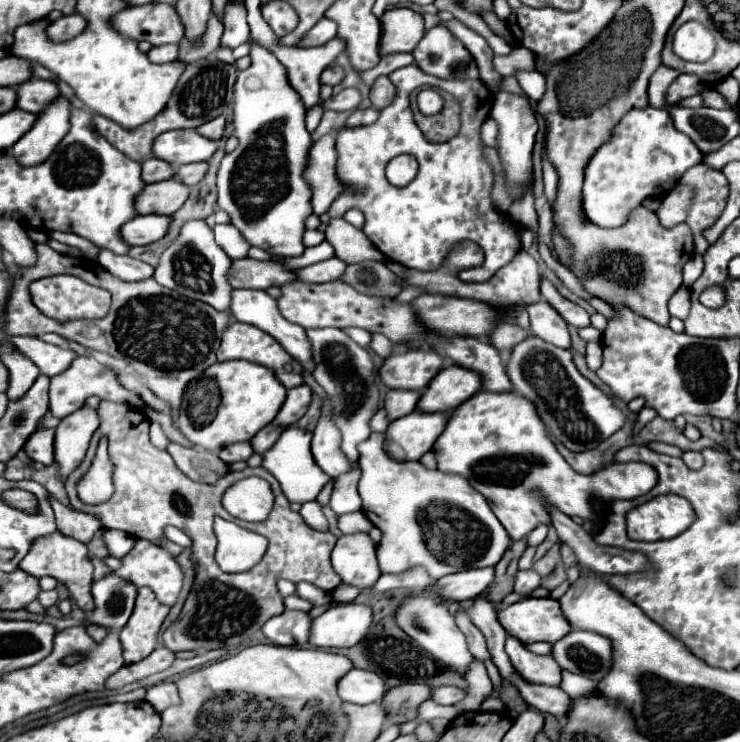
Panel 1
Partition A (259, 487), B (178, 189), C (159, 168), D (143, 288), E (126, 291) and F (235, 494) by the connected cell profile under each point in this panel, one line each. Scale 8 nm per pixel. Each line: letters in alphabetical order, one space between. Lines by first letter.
A F
B
C
D E

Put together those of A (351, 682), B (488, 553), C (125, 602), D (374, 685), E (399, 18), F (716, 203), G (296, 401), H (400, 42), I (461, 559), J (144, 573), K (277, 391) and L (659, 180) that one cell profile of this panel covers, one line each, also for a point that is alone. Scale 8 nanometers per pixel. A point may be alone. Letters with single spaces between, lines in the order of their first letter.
A D
B I
C
E H
F
G
J
K
L

